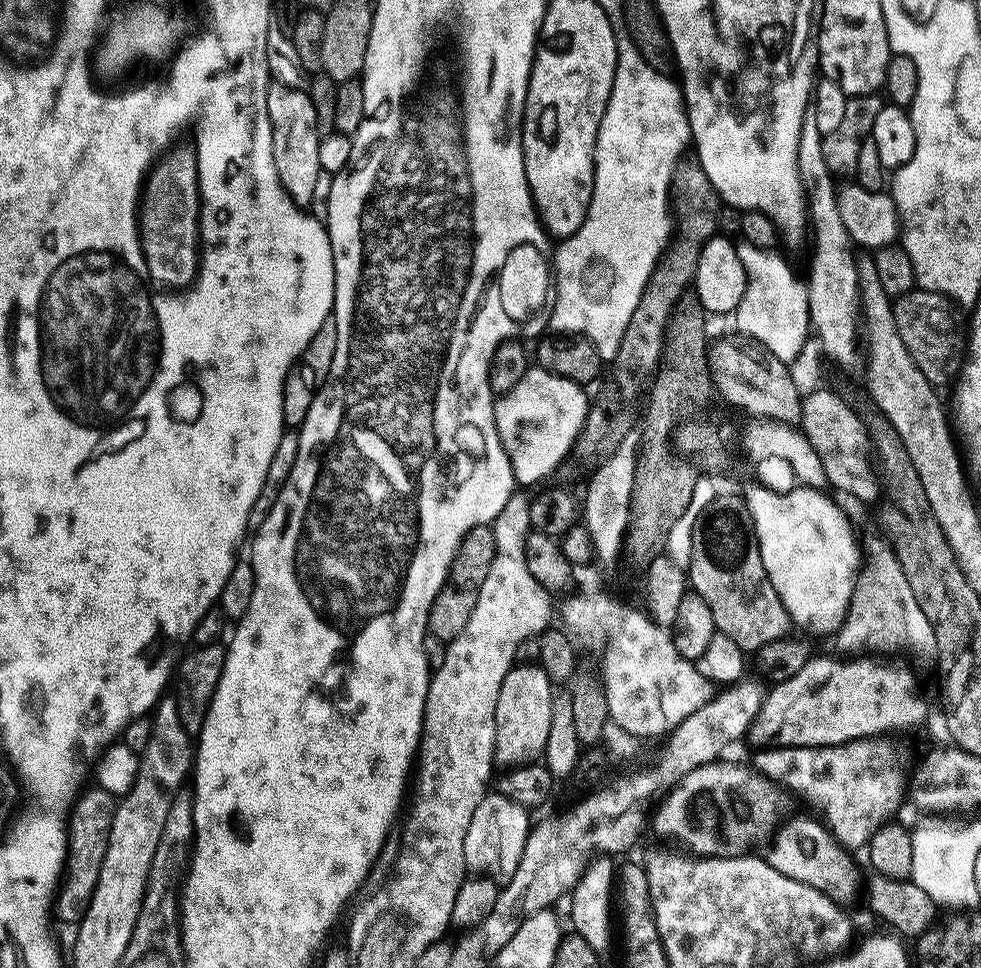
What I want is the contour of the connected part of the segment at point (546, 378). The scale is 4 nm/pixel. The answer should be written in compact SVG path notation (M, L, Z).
M532 366L512 390L495 401L498 438L506 450L517 485L536 484L568 460L568 451L575 446L576 439L581 439L590 411L584 392L587 391L573 380Z

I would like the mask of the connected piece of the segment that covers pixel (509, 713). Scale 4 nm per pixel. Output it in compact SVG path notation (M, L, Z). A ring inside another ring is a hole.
M520 662L513 666L502 678L502 690L498 690L498 710L494 710L495 759L508 764L504 766L535 761L544 751L546 738L550 738L554 685L543 668L532 664Z

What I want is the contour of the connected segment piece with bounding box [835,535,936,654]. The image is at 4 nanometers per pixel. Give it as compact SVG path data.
M876 536L870 537L865 544L863 541L862 556L868 561L865 564L863 561L863 571L857 575L856 585L852 588L852 601L848 604L844 622L835 633L838 646L836 648L841 653L851 653L855 647L863 643L879 641L916 647L917 650L929 654L935 653L934 630L931 629L930 622L926 620L913 591L910 590L910 583L903 574L892 544L887 539Z

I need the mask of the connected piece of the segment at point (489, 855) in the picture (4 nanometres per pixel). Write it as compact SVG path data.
M499 794L485 795L482 803L474 810L474 818L470 818L470 830L466 830L465 865L491 876L497 882L511 878L528 840L530 823L528 824L527 815L529 813L524 805L510 798Z

